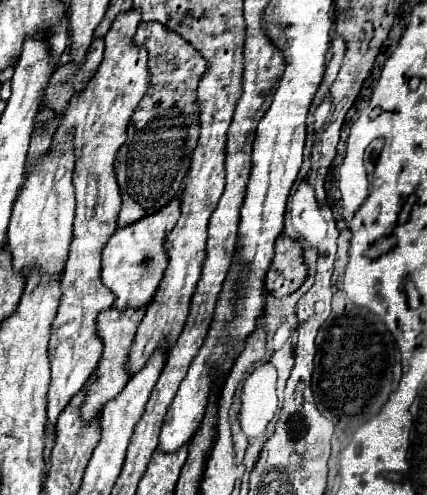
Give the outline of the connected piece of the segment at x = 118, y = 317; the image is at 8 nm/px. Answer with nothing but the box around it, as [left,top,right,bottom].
[81,307,145,421]

